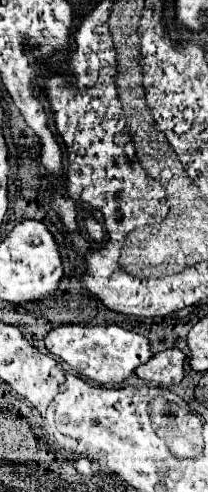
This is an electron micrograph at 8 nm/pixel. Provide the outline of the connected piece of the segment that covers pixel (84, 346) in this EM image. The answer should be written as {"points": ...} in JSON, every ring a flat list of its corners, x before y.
{"points":[[57,326,45,336,45,346,49,354,67,362,75,372,89,380,95,380,101,386,115,386,125,382,137,366,145,364,151,358,149,342,141,334,129,332,121,326]]}

